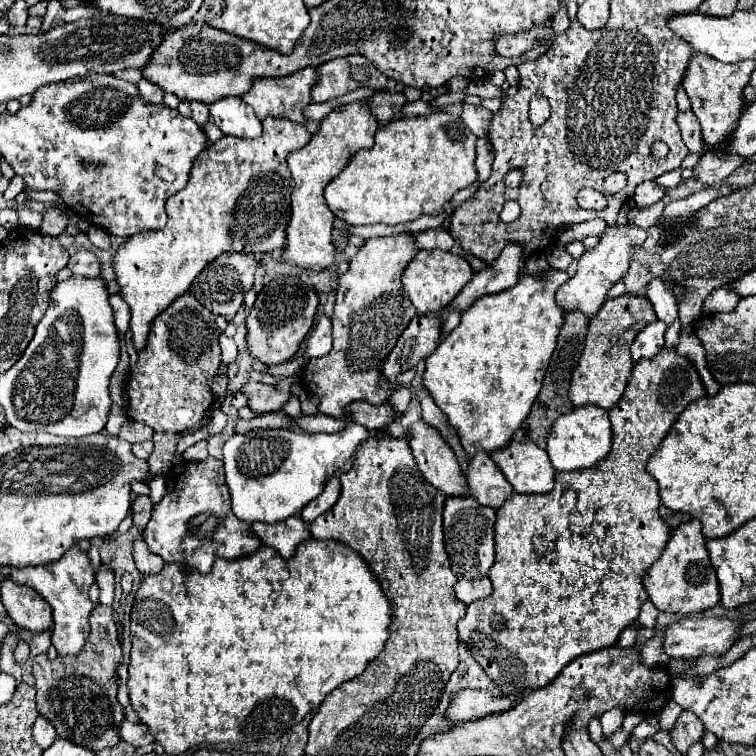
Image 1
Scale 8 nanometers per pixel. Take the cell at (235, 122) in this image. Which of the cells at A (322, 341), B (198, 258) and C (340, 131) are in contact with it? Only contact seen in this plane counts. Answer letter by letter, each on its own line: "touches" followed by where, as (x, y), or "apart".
A: apart
B: touches (245, 137)
C: apart

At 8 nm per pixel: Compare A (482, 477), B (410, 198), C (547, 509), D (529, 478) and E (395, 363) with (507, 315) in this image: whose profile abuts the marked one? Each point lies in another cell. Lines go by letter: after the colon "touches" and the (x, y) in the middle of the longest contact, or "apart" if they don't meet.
A: touches (477, 451)
B: apart
C: apart
D: touches (501, 448)
E: touches (435, 349)

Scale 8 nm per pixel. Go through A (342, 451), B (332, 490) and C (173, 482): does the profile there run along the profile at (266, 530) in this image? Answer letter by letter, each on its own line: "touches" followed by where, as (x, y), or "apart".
A: touches (276, 522)
B: touches (303, 519)
C: touches (256, 534)

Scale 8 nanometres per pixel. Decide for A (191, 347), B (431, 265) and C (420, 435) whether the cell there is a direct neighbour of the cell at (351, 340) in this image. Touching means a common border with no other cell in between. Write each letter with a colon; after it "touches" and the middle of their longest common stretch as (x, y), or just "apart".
A: apart
B: touches (403, 285)
C: apart

